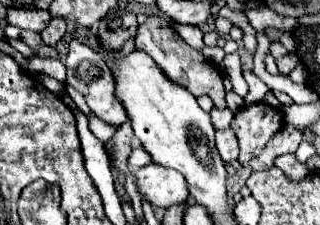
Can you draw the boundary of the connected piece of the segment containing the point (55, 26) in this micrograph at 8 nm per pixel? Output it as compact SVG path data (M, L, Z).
M52 18L50 20L50 24L42 30L42 40L46 42L46 44L50 44L50 46L56 46L56 42L64 36L64 32L66 32L66 22L64 22L64 18Z

